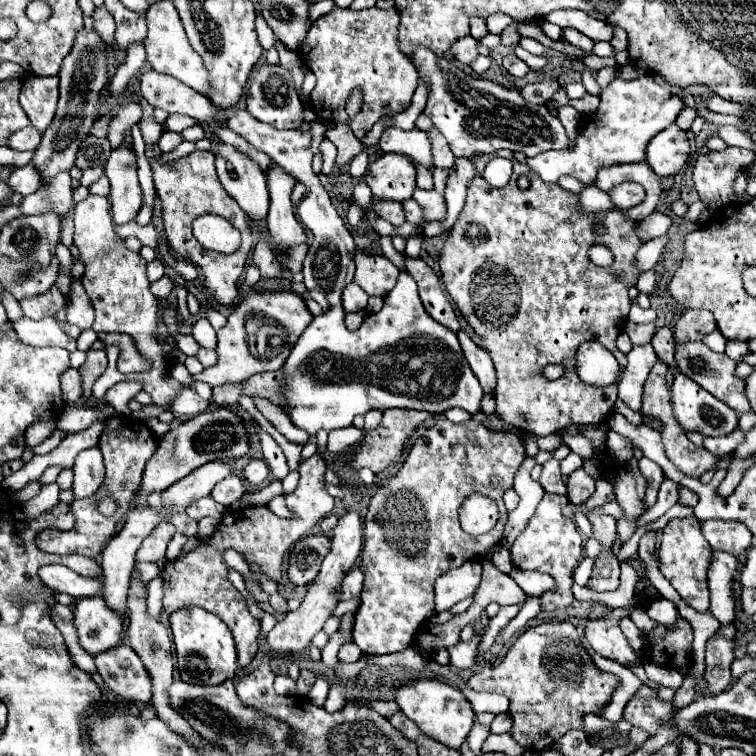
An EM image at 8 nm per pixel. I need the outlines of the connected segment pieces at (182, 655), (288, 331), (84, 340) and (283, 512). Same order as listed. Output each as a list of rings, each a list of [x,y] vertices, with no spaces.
[[[182,608],[174,614],[170,614],[174,644],[176,644],[176,656],[178,656],[178,670],[184,682],[190,684],[202,684],[202,686],[216,686],[224,680],[230,680],[236,676],[238,670],[238,656],[236,656],[236,644],[232,638],[230,628],[216,616],[202,608]]]
[[[256,292],[246,296],[228,316],[226,326],[218,330],[218,362],[210,368],[204,368],[204,372],[196,378],[208,382],[210,386],[220,386],[224,382],[242,382],[256,372],[278,370],[312,318],[314,316],[306,308],[304,298],[294,292]]]
[[[90,328],[82,331],[78,337],[78,350],[88,350],[88,348],[94,344],[96,338],[98,338],[98,336],[96,336],[96,332],[94,332],[93,329]]]
[[[276,496],[274,500],[270,500],[270,502],[268,502],[268,506],[270,506],[270,510],[272,510],[276,516],[284,516],[284,518],[292,516],[292,514],[290,514],[290,510],[286,508],[286,504],[284,504],[284,496]]]

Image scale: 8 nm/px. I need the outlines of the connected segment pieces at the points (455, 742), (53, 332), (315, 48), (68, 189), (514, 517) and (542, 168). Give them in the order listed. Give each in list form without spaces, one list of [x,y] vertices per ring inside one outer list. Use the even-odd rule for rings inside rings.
[[[416,680],[412,684],[404,684],[402,688],[396,690],[396,704],[410,720],[414,720],[420,726],[420,730],[426,736],[430,736],[454,750],[458,750],[462,746],[462,742],[466,740],[466,736],[474,724],[472,706],[466,700],[466,696],[460,692],[460,688],[454,688],[440,680]]]
[[[46,316],[44,320],[28,320],[20,318],[12,322],[12,328],[18,332],[20,338],[24,338],[26,344],[32,346],[62,346],[68,352],[74,352],[74,338],[68,334],[62,334],[60,322],[56,316]]]
[[[334,8],[312,24],[306,42],[302,44],[304,64],[316,74],[316,88],[310,94],[310,108],[324,122],[348,122],[356,138],[364,138],[372,128],[372,118],[382,112],[402,112],[410,106],[418,86],[418,72],[410,58],[398,48],[400,12],[394,8],[380,10],[350,10]],[[352,88],[362,88],[364,104],[356,118],[348,118],[344,104]]]
[[[60,172],[46,190],[40,188],[38,192],[26,196],[22,204],[18,206],[22,214],[42,214],[42,212],[60,212],[62,216],[72,208],[72,186],[70,186],[70,174]]]
[[[534,458],[524,459],[520,472],[516,473],[516,480],[514,480],[514,490],[520,497],[520,504],[516,506],[514,512],[508,514],[508,522],[506,522],[506,530],[504,530],[504,540],[502,544],[506,548],[512,546],[512,542],[516,540],[516,536],[524,530],[524,524],[528,524],[530,516],[534,514],[538,502],[542,500],[545,491],[538,481],[530,478],[530,470],[536,466]]]
[[[652,76],[636,78],[630,82],[610,82],[608,88],[604,88],[600,94],[600,106],[596,114],[592,114],[582,126],[578,126],[576,146],[570,152],[544,152],[544,158],[534,156],[528,158],[526,164],[544,182],[558,182],[562,176],[572,176],[584,186],[592,186],[600,168],[644,162],[648,140],[652,140],[656,132],[668,128],[682,108],[682,100],[660,88],[652,80]]]

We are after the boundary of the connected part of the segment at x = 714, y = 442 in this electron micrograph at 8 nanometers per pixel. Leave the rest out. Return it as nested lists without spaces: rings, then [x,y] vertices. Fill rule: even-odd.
[[[734,430],[726,436],[716,436],[716,438],[706,438],[704,440],[704,448],[708,452],[712,452],[714,456],[722,458],[722,456],[728,456],[734,452],[734,448],[744,440],[744,432],[742,430]]]

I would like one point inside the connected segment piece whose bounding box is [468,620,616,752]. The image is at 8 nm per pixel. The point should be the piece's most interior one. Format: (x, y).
(550, 659)

